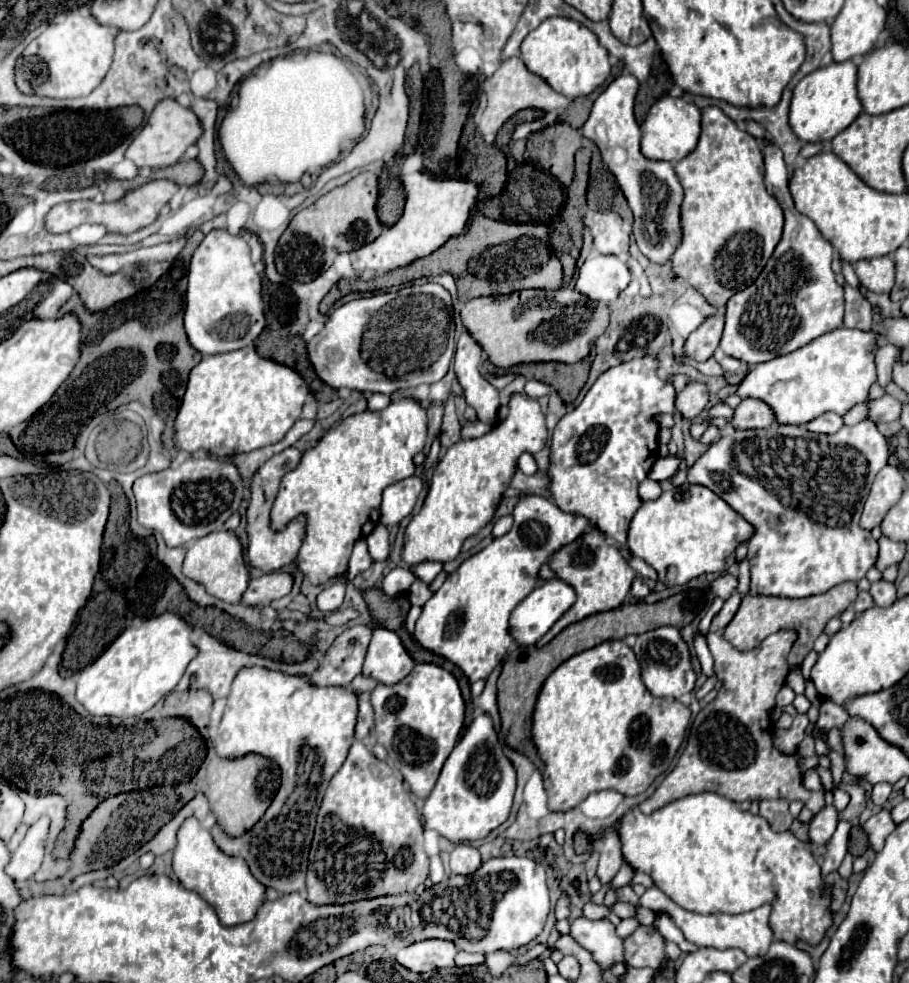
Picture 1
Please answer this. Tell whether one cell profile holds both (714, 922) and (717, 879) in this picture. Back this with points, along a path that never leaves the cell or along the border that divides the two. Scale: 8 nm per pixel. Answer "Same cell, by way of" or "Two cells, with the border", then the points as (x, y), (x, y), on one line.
Two cells, with the border (655, 886), (658, 886), (677, 905), (695, 913), (746, 912), (757, 909), (761, 905), (769, 904), (772, 907), (769, 925), (771, 926), (774, 940)

